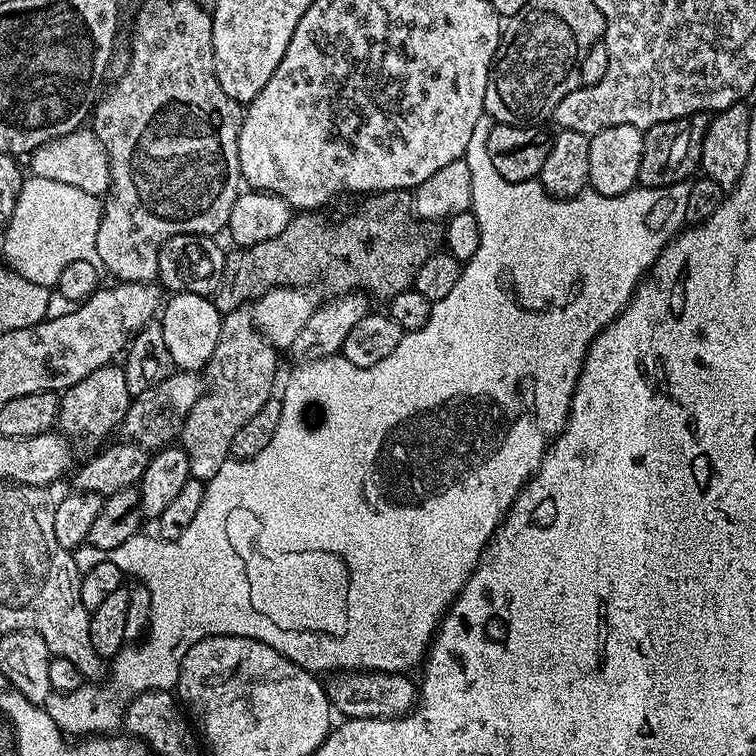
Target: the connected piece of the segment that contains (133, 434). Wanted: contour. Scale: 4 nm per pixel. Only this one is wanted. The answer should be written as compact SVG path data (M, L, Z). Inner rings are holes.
M177 370L172 373L170 378L166 378L166 382L158 382L158 386L154 386L150 390L146 390L142 394L135 396L122 425L122 432L124 431L123 439L134 444L139 444L140 447L149 450L159 450L169 447L179 437L180 431L183 429L183 423L186 422L187 415L190 414L191 407L200 398L202 386L200 387L199 379L201 380L201 377L197 373Z

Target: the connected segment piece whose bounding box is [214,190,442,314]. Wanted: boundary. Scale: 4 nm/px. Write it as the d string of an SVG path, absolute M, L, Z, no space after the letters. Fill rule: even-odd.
M400 190L377 192L361 200L364 201L341 224L315 224L308 217L311 215L296 214L286 230L278 234L278 238L270 238L270 242L258 242L258 246L229 251L224 257L222 282L214 297L218 311L225 314L259 300L262 294L275 288L303 289L312 286L308 284L315 280L325 284L332 294L361 291L372 298L377 296L384 302L391 302L398 294L409 291L415 285L422 262L426 262L426 258L430 258L441 243L441 225L417 218L410 207L409 197Z

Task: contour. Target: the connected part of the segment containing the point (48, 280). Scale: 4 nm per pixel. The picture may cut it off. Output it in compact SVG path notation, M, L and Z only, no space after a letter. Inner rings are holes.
M29 175L19 185L14 214L2 232L3 263L22 278L51 289L70 262L100 264L96 243L101 215L101 201L86 194L86 190L66 186L66 182Z

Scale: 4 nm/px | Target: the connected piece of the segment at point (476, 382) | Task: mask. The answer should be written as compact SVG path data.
M487 114L478 118L477 124L474 125L474 134L470 134L470 142L466 145L462 157L466 162L466 166L470 166L470 186L472 187L472 206L470 210L474 214L474 218L478 218L480 237L478 238L478 250L474 250L474 258L461 267L458 282L454 282L454 290L450 290L450 294L446 294L446 298L435 301L427 322L418 330L405 332L404 337L398 342L398 346L394 346L393 352L386 354L386 358L382 358L382 362L378 362L374 366L369 368L354 366L354 362L347 360L343 354L326 356L322 360L308 360L301 363L304 365L293 370L292 377L289 378L288 385L284 388L284 396L282 395L280 400L282 418L278 418L278 430L274 430L274 438L270 438L270 443L259 454L254 454L254 458L249 460L229 458L221 470L218 471L218 474L206 481L202 506L198 506L198 514L194 514L194 522L190 522L190 526L186 526L184 533L177 540L162 540L159 538L153 538L153 540L143 540L143 538L128 540L118 550L119 555L122 555L120 560L125 573L132 575L133 572L134 575L141 576L139 579L143 582L143 585L152 591L151 620L148 623L146 635L136 644L138 645L137 648L125 646L121 648L116 656L111 657L112 673L109 674L108 681L101 688L96 685L96 682L85 682L76 690L70 690L69 692L52 691L48 695L46 701L48 713L50 718L54 718L54 722L60 727L61 732L72 738L87 738L97 734L115 733L121 727L128 703L144 692L166 692L175 689L182 670L182 658L186 658L186 650L190 650L190 646L194 646L211 636L241 636L242 638L254 638L258 642L266 642L266 646L274 646L274 650L278 650L283 656L290 658L290 662L302 666L307 672L313 674L321 674L320 672L336 674L341 670L407 673L410 670L408 668L414 667L416 663L417 667L427 657L428 645L432 643L432 637L435 636L436 629L439 628L440 621L443 620L444 613L448 610L448 605L454 603L456 596L466 586L470 574L478 566L480 555L484 552L485 546L488 545L488 541L496 533L496 529L500 527L500 521L507 516L509 508L516 501L516 495L524 489L525 484L535 474L541 458L548 451L549 444L564 431L564 423L568 421L568 411L572 405L572 395L576 389L576 383L580 377L580 371L584 365L590 342L594 342L594 338L607 324L619 318L624 308L632 301L632 295L635 294L636 287L648 275L654 261L660 257L660 251L671 242L673 236L677 235L685 227L686 201L690 198L688 184L681 182L667 184L661 188L637 186L630 189L626 194L618 194L617 196L603 196L597 192L585 190L580 195L573 196L571 200L557 200L556 197L548 194L547 190L540 184L539 179L510 182L506 178L502 178L502 174L498 174L498 170L494 170L494 162L490 162L486 150L486 138L490 134L493 123L492 117Z

